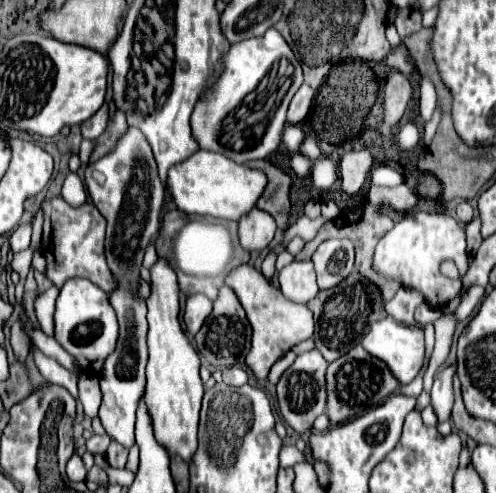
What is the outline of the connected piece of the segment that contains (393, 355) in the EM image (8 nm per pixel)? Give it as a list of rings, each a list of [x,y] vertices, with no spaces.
[[[386,317],[386,319],[374,323],[370,327],[370,331],[364,335],[364,349],[370,355],[382,359],[390,367],[394,377],[400,381],[400,385],[404,385],[404,383],[410,383],[422,367],[422,361],[424,361],[424,331],[416,325],[406,325],[406,323],[396,321],[394,317]]]

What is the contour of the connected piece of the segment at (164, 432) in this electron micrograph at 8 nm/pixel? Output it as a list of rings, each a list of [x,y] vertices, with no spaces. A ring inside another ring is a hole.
[[[166,257],[150,267],[152,293],[146,301],[148,305],[148,351],[150,359],[146,365],[146,405],[152,415],[156,439],[168,447],[170,455],[180,455],[184,461],[196,451],[196,431],[198,413],[204,397],[204,387],[200,379],[200,357],[186,337],[180,325],[180,287],[174,267]]]

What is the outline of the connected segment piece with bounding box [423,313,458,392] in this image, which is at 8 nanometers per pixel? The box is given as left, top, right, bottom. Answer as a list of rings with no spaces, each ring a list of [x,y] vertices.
[[[452,313],[443,314],[439,319],[437,319],[434,322],[435,345],[434,345],[433,353],[431,355],[429,367],[424,375],[423,390],[426,392],[431,391],[431,388],[433,385],[433,377],[435,377],[435,375],[437,373],[437,369],[441,368],[442,366],[444,366],[447,363],[448,363],[448,365],[451,365],[451,364],[449,364],[450,362],[446,362],[446,359],[449,354],[452,336],[453,336],[453,333],[454,333],[457,323],[458,323],[458,321],[457,321],[455,315]]]

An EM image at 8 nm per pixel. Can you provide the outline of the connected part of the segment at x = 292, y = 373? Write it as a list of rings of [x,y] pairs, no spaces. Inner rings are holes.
[[[308,351],[296,357],[296,361],[282,373],[276,389],[278,389],[278,405],[286,423],[298,433],[310,433],[314,429],[314,421],[318,415],[326,413],[326,367],[328,363],[320,355],[320,351]]]

